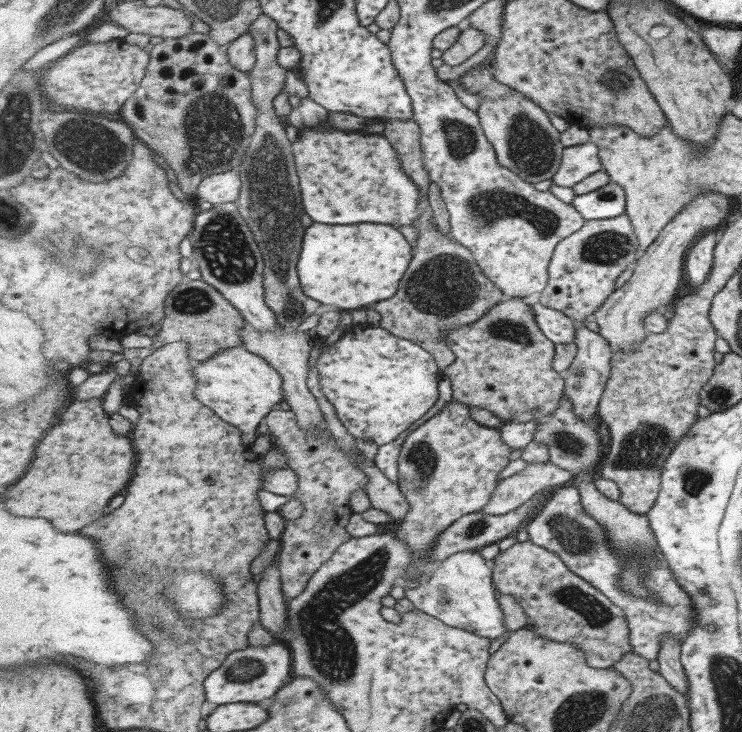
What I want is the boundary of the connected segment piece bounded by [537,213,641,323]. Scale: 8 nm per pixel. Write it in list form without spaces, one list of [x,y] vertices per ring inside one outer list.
[[[627,213],[611,219],[588,220],[581,230],[557,246],[549,266],[549,284],[537,298],[549,308],[561,309],[576,323],[593,319],[595,311],[617,290],[617,278],[639,261],[638,250],[639,238]]]

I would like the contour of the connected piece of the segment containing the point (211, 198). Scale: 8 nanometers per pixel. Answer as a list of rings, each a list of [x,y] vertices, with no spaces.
[[[237,170],[213,174],[203,179],[197,189],[200,200],[225,204],[238,202],[243,188],[241,173]]]

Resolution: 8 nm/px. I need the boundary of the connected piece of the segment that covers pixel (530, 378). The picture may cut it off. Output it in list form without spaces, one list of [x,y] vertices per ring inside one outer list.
[[[505,297],[479,322],[458,327],[449,334],[447,341],[452,352],[456,354],[456,360],[443,374],[451,382],[453,399],[463,401],[471,407],[489,409],[506,423],[524,424],[531,420],[542,420],[557,410],[564,400],[561,399],[563,393],[566,396],[566,381],[554,369],[556,344],[539,328],[533,312],[533,301],[531,298]]]

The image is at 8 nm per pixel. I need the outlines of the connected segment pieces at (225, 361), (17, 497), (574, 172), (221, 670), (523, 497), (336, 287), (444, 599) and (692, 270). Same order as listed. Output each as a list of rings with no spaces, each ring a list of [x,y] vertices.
[[[245,346],[227,348],[212,360],[199,363],[195,376],[198,379],[197,399],[209,404],[209,408],[215,410],[223,420],[237,426],[247,444],[253,444],[259,424],[264,422],[273,406],[285,402],[285,380],[280,370]]]
[[[102,397],[73,400],[61,409],[63,422],[41,440],[33,468],[7,492],[15,516],[45,516],[63,532],[75,533],[99,520],[103,508],[127,486],[135,472],[135,450],[129,438],[115,436],[101,402]]]
[[[590,141],[581,146],[566,148],[559,171],[551,181],[557,186],[573,189],[601,170],[604,170],[604,164],[600,158],[599,146]]]
[[[277,640],[271,646],[249,646],[233,652],[208,676],[204,682],[206,700],[216,704],[269,700],[292,678],[292,651],[287,643]]]
[[[527,464],[518,474],[502,480],[494,498],[482,510],[493,515],[502,515],[518,509],[525,502],[531,502],[545,488],[563,488],[573,483],[575,475],[561,466],[553,464]]]
[[[314,222],[306,230],[304,238],[297,270],[305,294],[341,311],[362,309],[373,302],[395,296],[413,260],[415,249],[392,224],[331,226]]]
[[[479,550],[457,552],[437,564],[431,577],[415,589],[406,589],[406,598],[415,608],[443,620],[455,628],[463,628],[489,640],[499,640],[510,628],[505,625],[505,612],[501,609],[494,582],[492,563],[485,560]]]
[[[719,228],[709,230],[707,234],[703,234],[703,237],[693,244],[692,248],[689,248],[689,256],[687,256],[685,268],[687,268],[687,276],[692,287],[705,284],[707,278],[711,276],[720,232],[721,229]]]

